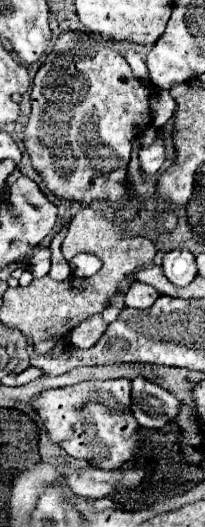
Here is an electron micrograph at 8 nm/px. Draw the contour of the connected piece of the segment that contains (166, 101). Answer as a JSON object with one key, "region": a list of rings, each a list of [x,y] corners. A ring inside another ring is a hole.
{"region":[[[158,90],[152,98],[152,126],[164,126],[176,110],[176,102],[168,96],[168,90]]]}

